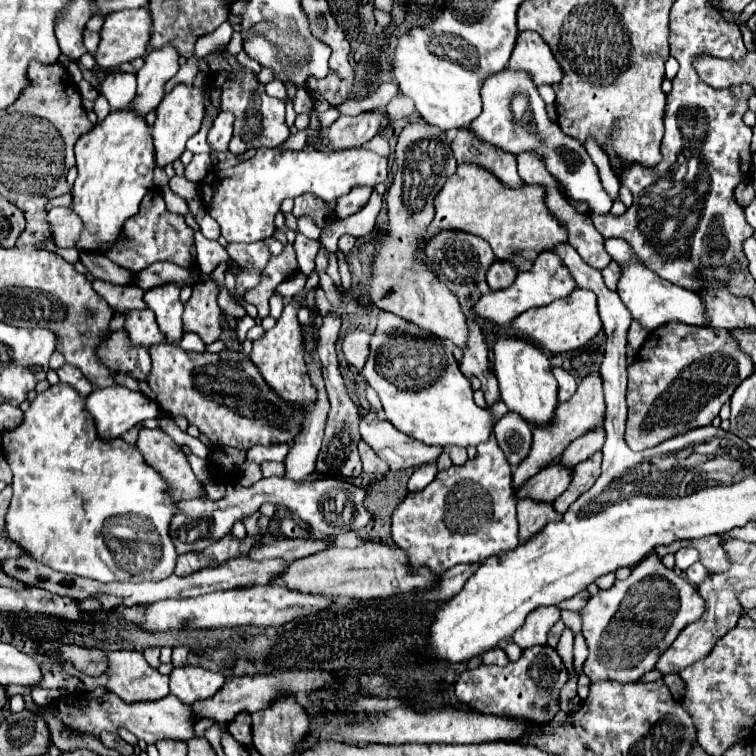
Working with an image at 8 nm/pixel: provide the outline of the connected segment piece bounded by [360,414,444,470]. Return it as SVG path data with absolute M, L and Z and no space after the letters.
M368 414L360 420L362 438L374 448L374 452L388 462L392 470L416 468L420 464L436 462L444 448L428 446L410 436L404 436L388 420L382 420L374 414Z

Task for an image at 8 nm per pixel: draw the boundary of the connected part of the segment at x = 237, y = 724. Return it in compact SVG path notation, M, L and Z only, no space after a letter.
M238 714L227 725L227 730L238 744L242 744L244 748L252 748L252 718L250 716Z

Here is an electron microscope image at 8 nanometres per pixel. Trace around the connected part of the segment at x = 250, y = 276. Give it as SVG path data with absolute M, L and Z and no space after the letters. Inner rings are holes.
M264 242L256 244L228 244L228 254L236 262L236 288L230 290L232 300L252 290L262 276L262 270L270 262L270 250Z

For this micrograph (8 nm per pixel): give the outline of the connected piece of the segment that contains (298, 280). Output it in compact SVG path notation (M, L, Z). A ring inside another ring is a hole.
M296 272L296 274L288 276L284 282L280 282L276 292L280 292L286 300L290 300L296 292L300 292L300 288L304 288L304 284L306 284L306 276L302 272Z

